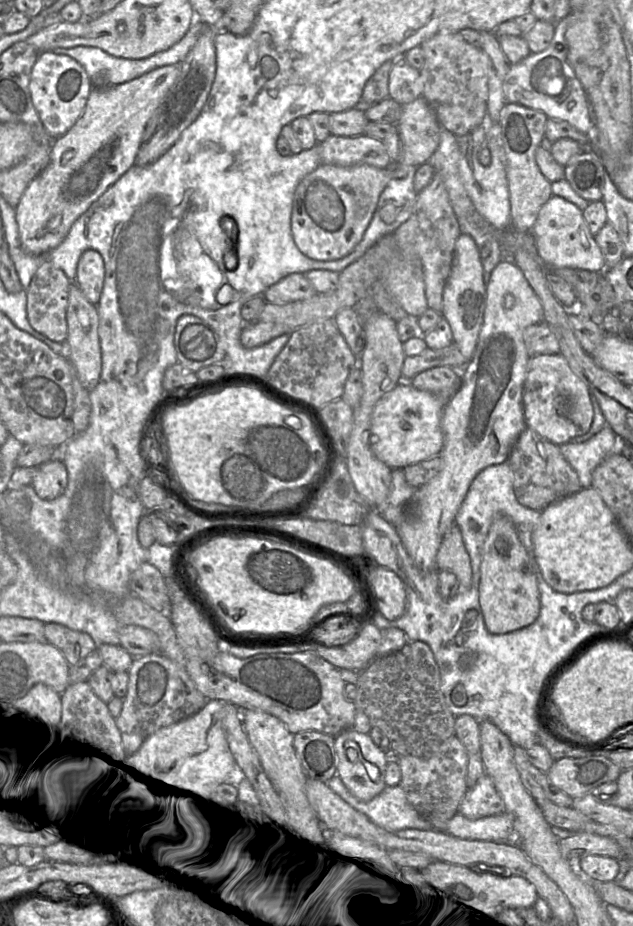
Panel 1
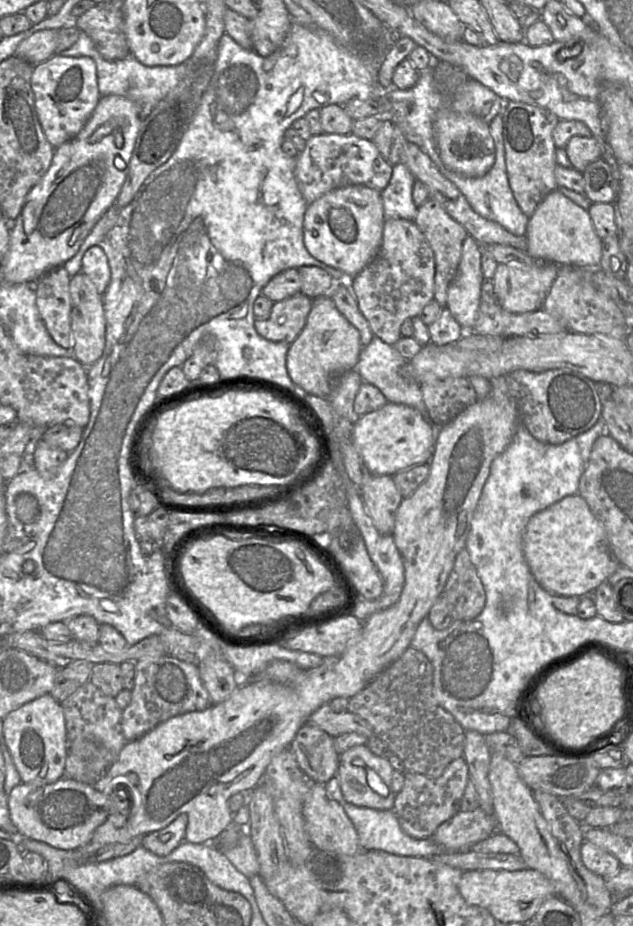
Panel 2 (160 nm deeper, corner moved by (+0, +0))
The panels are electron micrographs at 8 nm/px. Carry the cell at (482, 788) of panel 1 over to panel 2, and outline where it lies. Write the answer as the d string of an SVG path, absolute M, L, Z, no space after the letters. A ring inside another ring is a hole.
M478 807L473 811L458 811L442 823L430 838L446 850L458 852L468 850L496 831L495 817Z

